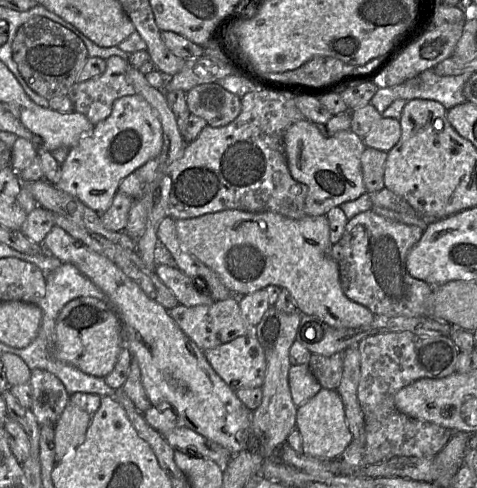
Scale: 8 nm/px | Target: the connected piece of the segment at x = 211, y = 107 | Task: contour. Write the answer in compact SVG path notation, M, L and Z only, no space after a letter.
M217 82L192 88L186 93L186 102L191 114L203 118L212 127L227 126L241 112L241 97Z

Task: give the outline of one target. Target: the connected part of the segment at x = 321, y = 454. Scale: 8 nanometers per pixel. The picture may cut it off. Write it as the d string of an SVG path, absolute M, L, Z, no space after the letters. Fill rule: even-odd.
M321 390L297 408L296 428L300 433L303 453L320 459L333 460L352 442L342 400L336 390Z

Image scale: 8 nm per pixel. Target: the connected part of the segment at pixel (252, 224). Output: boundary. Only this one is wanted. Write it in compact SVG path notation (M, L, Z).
M224 210L196 218L177 219L176 231L181 246L216 273L236 296L276 285L290 292L301 313L316 316L334 328L358 329L370 325L374 319L375 315L367 307L347 297L341 287L339 266L329 255L332 243L326 215L291 219L274 212Z

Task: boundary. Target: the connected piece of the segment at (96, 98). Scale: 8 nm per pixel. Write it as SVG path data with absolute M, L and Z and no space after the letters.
M114 55L106 60L103 74L76 82L67 95L74 111L85 115L93 125L109 117L117 99L136 94L127 70L128 61Z

